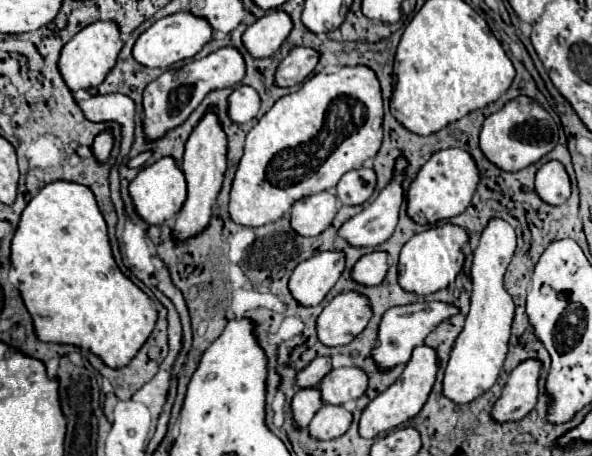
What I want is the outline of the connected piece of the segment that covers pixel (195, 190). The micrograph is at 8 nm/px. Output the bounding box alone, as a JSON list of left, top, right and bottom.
[172,106,228,240]

